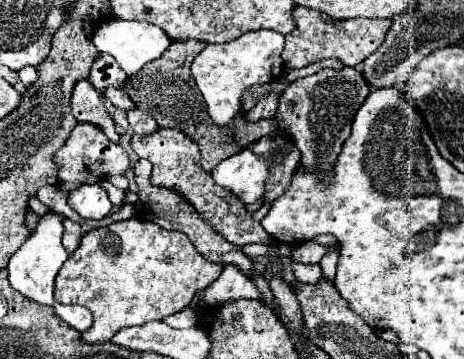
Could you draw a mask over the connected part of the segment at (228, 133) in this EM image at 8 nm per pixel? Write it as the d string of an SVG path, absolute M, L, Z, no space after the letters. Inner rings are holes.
M186 40L186 42L172 42L168 46L168 50L158 58L158 60L152 60L148 62L138 74L126 78L124 82L124 92L130 96L130 100L136 104L136 108L144 110L146 114L150 114L158 126L162 128L176 128L176 130L182 130L186 132L192 140L198 142L200 146L200 154L202 154L202 168L212 172L214 166L218 166L222 160L238 154L238 136L246 136L246 148L260 140L262 136L268 136L276 130L276 122L274 120L258 120L258 122L248 122L244 118L244 114L248 110L252 110L258 102L260 96L268 94L270 90L286 90L288 82L286 80L278 80L274 84L258 84L258 86L252 86L244 92L242 96L242 108L238 112L238 116L226 124L226 126L216 126L206 110L206 102L192 78L192 72L190 72L190 64L194 60L194 56L206 48L208 42L202 42L202 40Z

